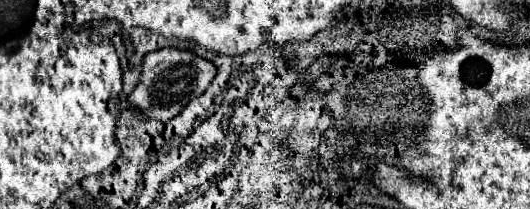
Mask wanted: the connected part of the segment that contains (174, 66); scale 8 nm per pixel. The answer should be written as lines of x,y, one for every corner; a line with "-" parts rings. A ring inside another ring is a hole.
176,47
156,49
144,57
142,79
138,87
130,93
128,101
134,107
138,107
146,117
168,121
174,115
178,115
186,107
186,103
200,97
212,83
214,75
216,75
216,67
208,59
196,55
194,51
176,49

